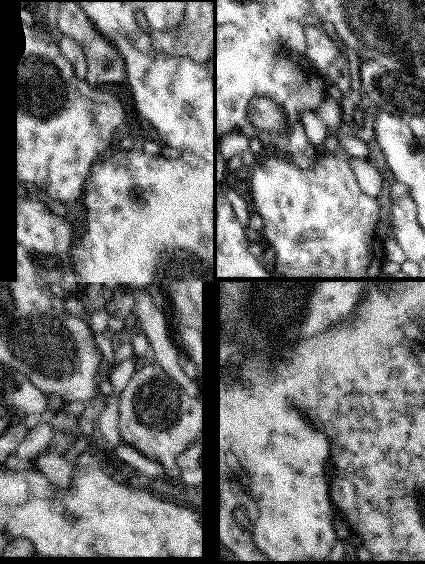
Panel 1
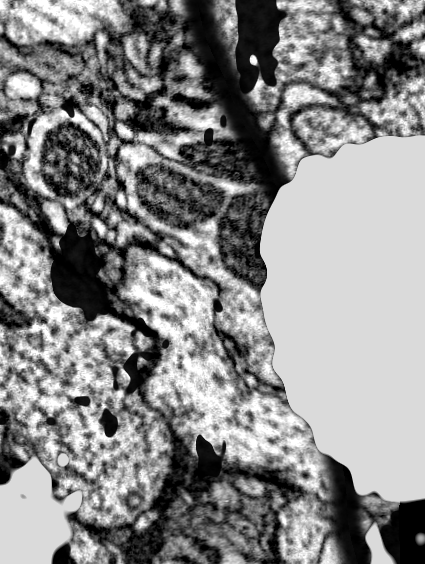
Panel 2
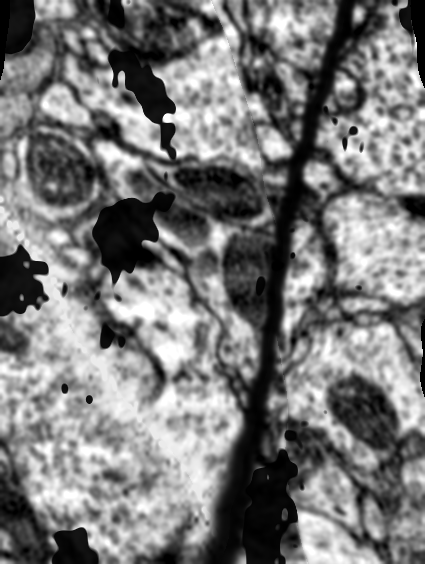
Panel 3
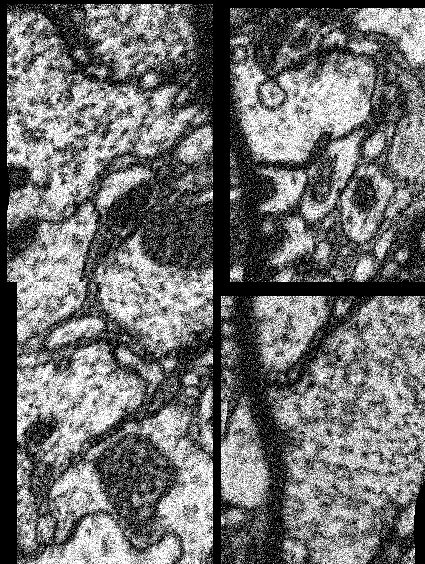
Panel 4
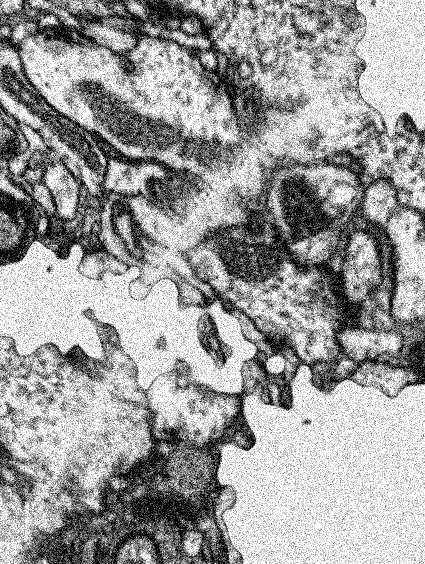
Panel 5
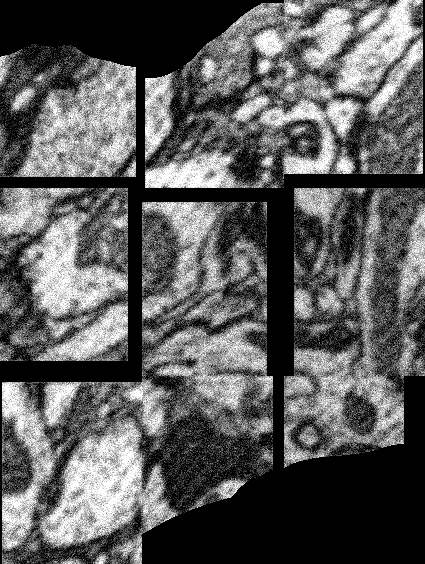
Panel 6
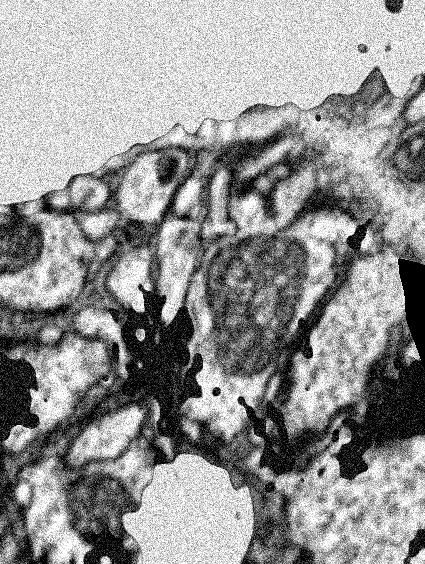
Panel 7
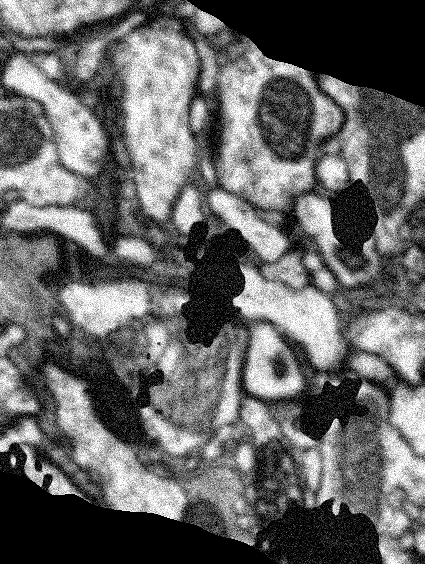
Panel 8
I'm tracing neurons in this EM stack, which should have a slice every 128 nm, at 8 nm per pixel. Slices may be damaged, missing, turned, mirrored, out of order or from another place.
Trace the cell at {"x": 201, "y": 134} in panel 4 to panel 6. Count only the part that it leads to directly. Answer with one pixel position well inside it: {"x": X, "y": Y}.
{"x": 327, "y": 301}

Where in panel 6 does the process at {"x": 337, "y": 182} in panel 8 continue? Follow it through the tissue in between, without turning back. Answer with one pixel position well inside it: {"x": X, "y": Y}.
{"x": 299, "y": 383}

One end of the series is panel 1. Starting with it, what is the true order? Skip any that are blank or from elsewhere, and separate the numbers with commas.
1, 2, 3, 4, 5, 6, 7, 8

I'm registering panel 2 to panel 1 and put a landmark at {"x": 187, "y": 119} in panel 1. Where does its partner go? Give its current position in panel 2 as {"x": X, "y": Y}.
{"x": 305, "y": 433}

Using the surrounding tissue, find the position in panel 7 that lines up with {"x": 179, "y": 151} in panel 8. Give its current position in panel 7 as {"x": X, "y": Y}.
{"x": 69, "y": 348}

